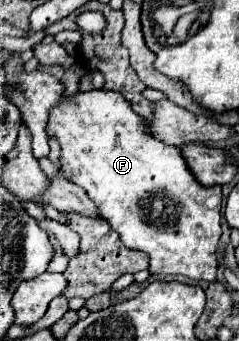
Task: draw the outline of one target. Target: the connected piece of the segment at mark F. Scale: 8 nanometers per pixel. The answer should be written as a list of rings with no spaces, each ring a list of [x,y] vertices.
[[[91,90],[91,92],[79,92],[73,100],[63,98],[59,102],[59,106],[51,110],[47,130],[49,130],[49,136],[57,136],[57,140],[61,142],[61,170],[63,170],[65,178],[69,178],[71,182],[75,182],[87,190],[91,202],[97,206],[97,210],[101,210],[101,216],[109,222],[109,226],[113,226],[113,230],[117,230],[117,234],[125,246],[145,250],[149,254],[149,272],[151,274],[183,274],[193,280],[197,280],[197,278],[211,280],[211,282],[217,280],[217,270],[219,270],[217,242],[221,238],[221,196],[223,196],[221,190],[223,188],[221,186],[209,186],[209,188],[201,186],[197,182],[197,178],[193,178],[193,172],[189,170],[189,166],[185,166],[185,158],[183,158],[181,150],[177,146],[169,146],[169,144],[161,142],[159,138],[153,138],[153,134],[149,134],[149,128],[145,126],[145,120],[133,112],[129,102],[119,92]]]

